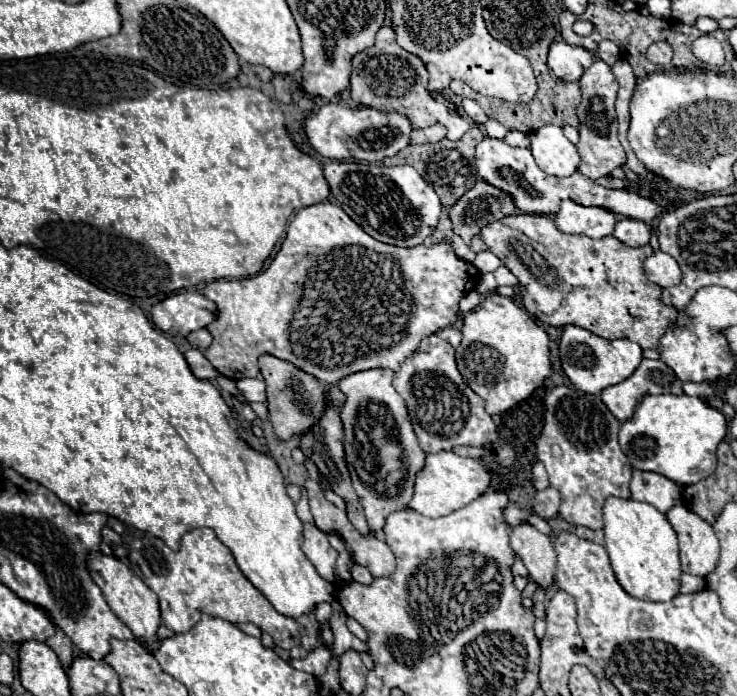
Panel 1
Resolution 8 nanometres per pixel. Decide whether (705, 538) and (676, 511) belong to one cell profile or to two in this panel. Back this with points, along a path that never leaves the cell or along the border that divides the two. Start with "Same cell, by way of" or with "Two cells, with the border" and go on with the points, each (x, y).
Same cell, by way of (695, 527)

